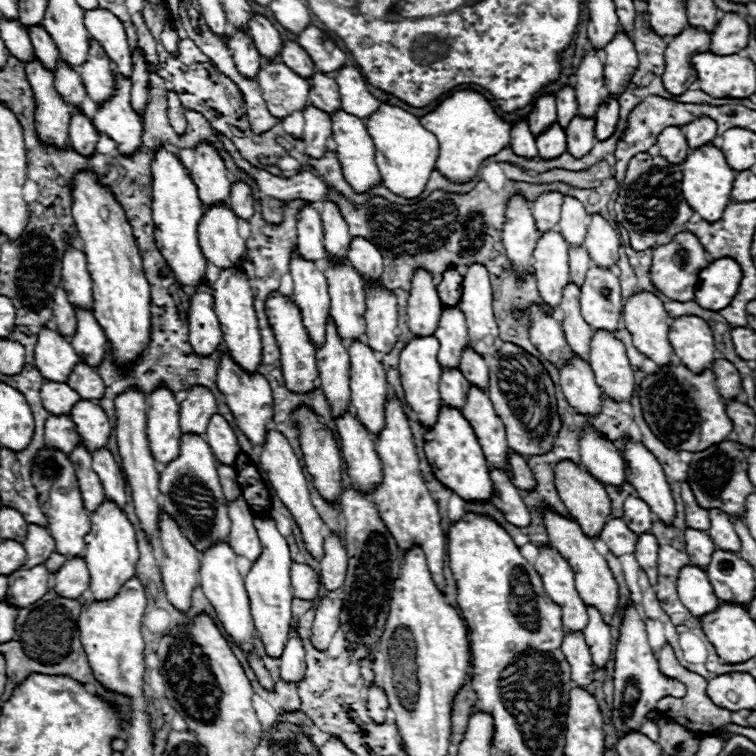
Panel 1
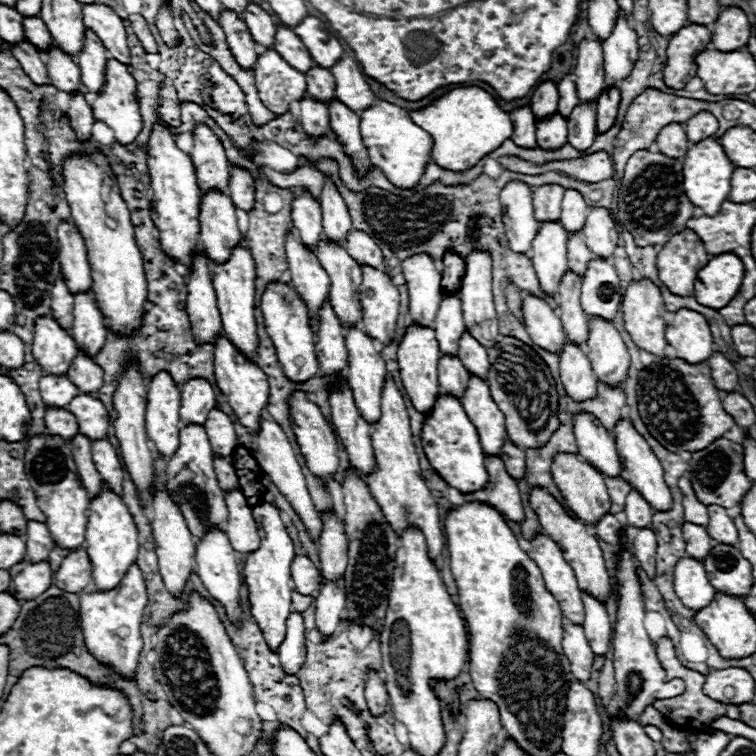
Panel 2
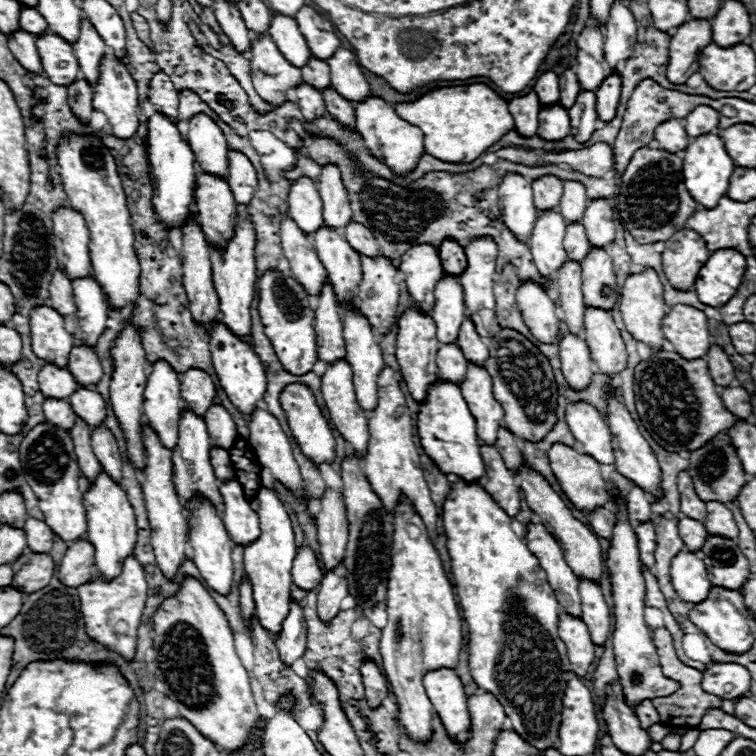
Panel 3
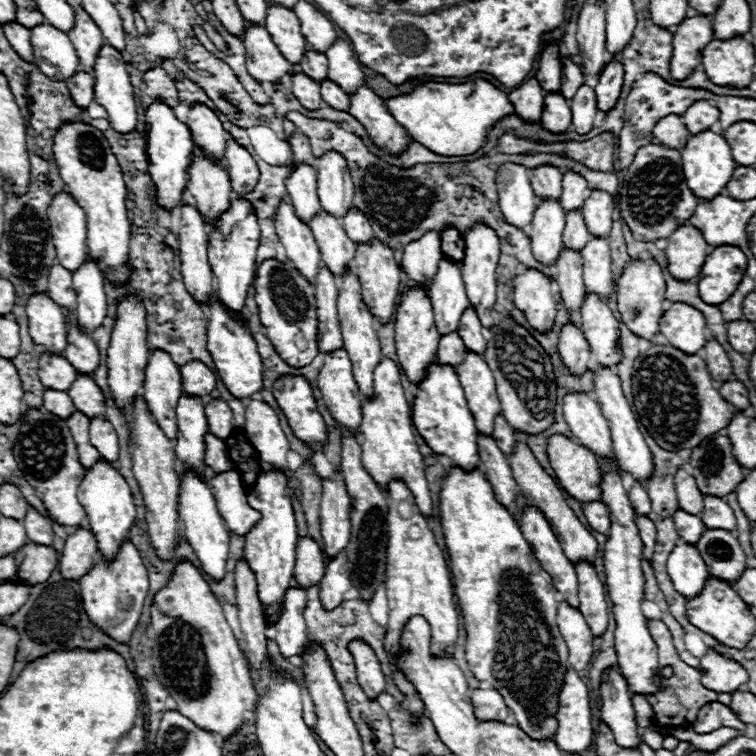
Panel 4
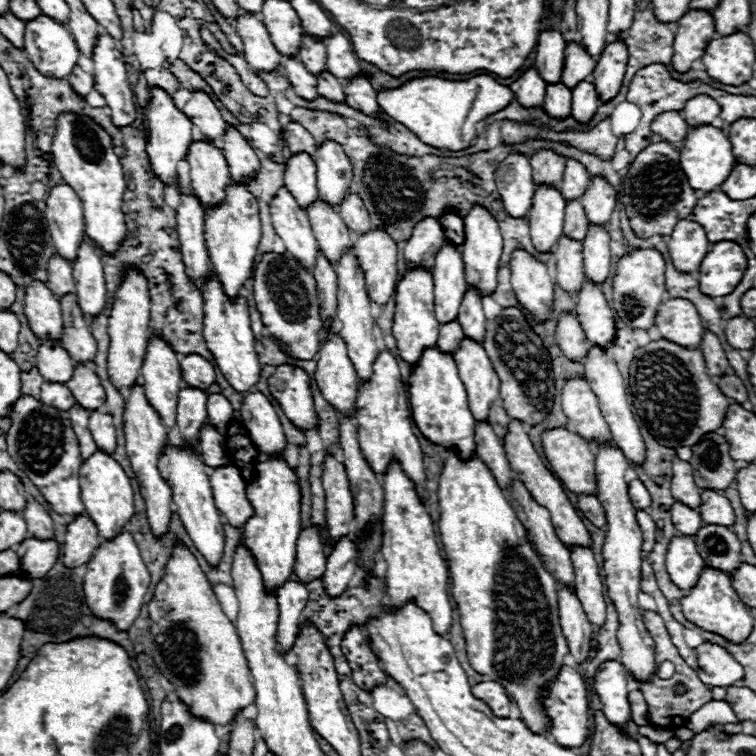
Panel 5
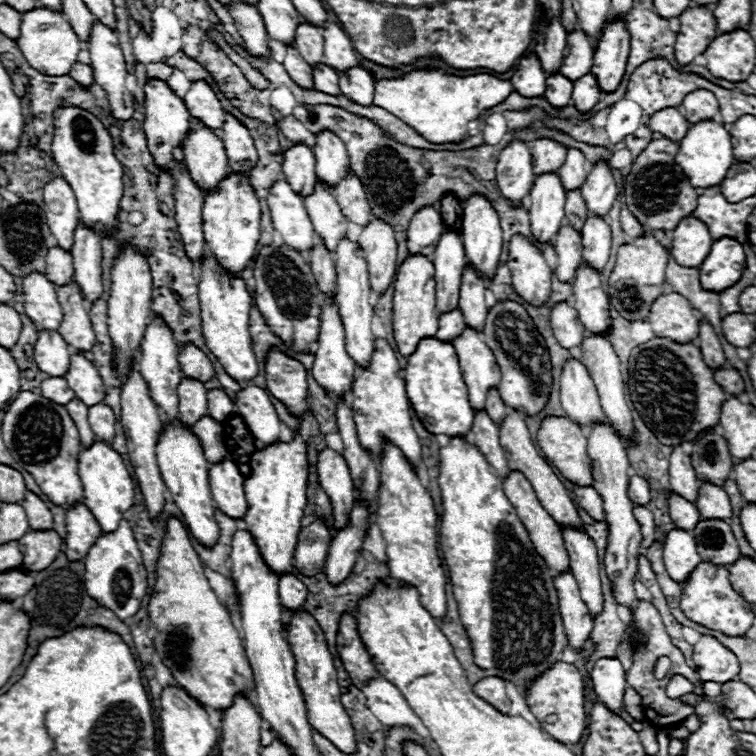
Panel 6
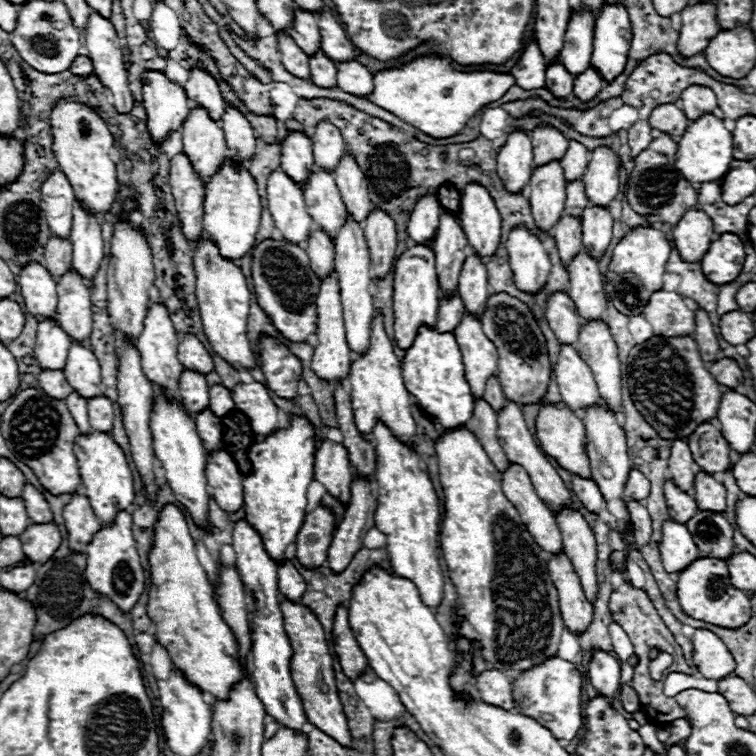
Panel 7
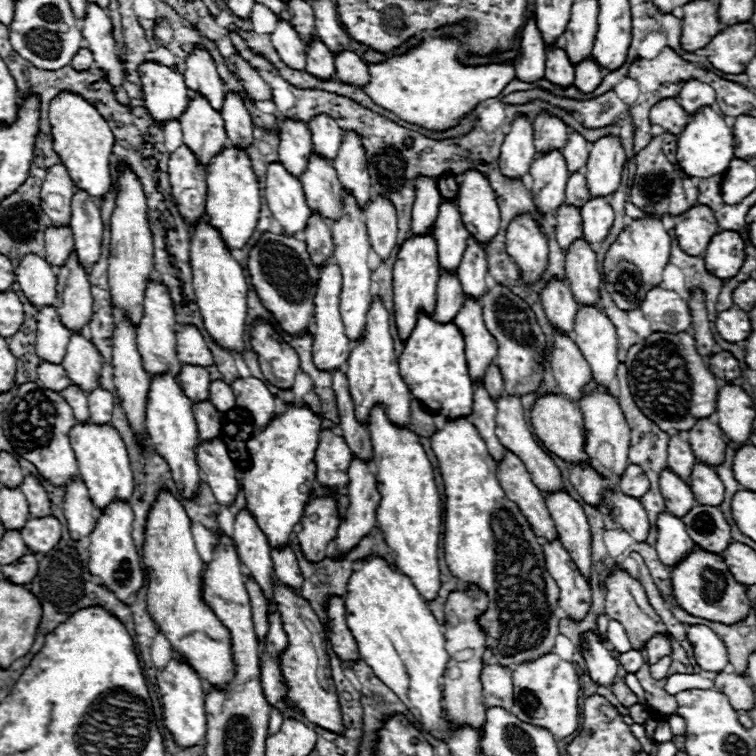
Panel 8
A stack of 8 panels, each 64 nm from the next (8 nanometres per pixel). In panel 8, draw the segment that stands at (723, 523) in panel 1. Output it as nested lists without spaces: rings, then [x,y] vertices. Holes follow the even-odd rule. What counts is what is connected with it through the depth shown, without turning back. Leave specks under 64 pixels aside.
[[[696,460],[690,476],[690,488],[700,504],[718,506],[724,500],[724,484],[718,478],[716,470],[708,464]]]

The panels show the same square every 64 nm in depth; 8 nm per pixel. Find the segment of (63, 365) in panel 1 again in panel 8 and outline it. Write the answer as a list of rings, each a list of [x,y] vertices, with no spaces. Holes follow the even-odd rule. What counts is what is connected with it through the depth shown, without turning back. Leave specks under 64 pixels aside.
[[[26,254],[14,270],[16,282],[28,300],[36,306],[48,306],[56,300],[56,274],[54,268],[38,254]]]

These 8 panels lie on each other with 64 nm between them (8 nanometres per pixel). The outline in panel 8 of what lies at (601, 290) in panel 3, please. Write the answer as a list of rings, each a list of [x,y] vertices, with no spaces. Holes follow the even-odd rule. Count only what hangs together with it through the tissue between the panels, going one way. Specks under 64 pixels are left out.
[[[590,198],[582,206],[582,232],[590,244],[600,244],[610,232],[614,222],[614,210],[606,198]]]

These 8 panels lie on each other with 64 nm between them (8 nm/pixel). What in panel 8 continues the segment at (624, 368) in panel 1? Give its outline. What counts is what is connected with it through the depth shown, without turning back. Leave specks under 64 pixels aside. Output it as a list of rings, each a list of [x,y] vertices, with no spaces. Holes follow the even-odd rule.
[[[580,238],[566,250],[566,280],[578,304],[598,304],[600,306],[600,272],[592,246]]]

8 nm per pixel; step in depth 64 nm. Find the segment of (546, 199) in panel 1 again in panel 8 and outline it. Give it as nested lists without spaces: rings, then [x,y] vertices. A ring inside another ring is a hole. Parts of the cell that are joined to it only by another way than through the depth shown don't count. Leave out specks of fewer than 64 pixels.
[[[540,112],[534,118],[534,146],[536,152],[548,152],[552,148],[564,148],[568,140],[566,124],[548,112]]]

